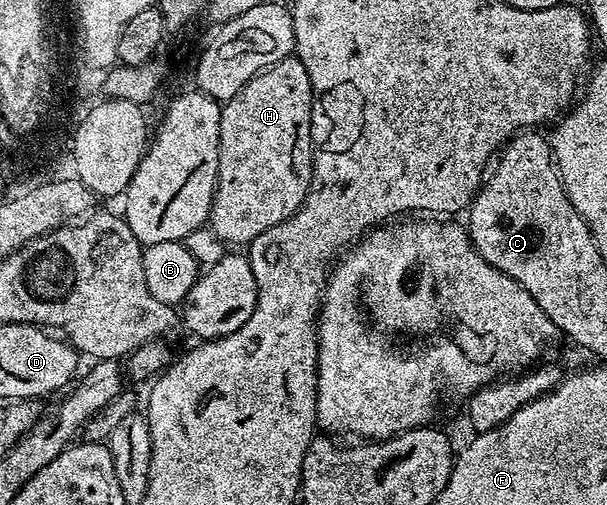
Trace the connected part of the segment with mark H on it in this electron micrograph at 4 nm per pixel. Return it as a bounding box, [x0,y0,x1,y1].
[209,55,315,247]

